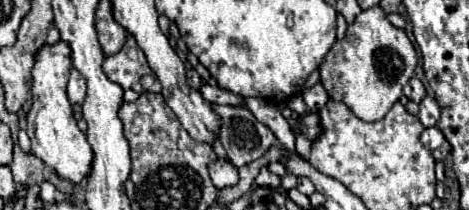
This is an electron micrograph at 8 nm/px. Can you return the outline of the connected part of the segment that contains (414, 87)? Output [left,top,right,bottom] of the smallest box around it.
[403,77,425,103]

